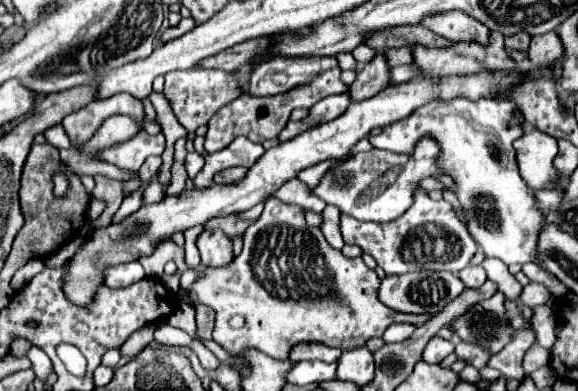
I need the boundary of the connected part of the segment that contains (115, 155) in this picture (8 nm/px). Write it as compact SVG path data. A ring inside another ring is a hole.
M141 131L127 143L121 143L117 147L111 147L109 151L103 151L101 159L109 161L121 169L129 169L129 171L137 173L149 155L161 155L163 149L165 149L163 133L151 137L145 131Z

